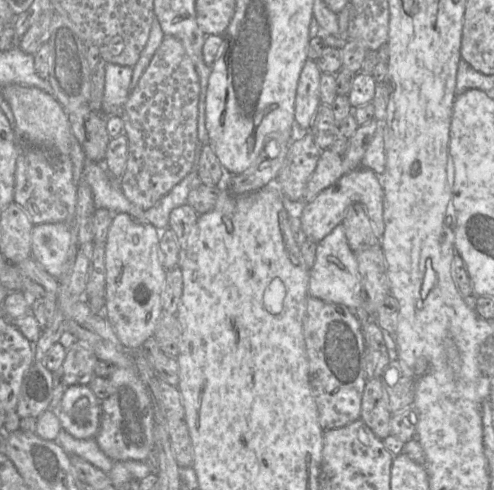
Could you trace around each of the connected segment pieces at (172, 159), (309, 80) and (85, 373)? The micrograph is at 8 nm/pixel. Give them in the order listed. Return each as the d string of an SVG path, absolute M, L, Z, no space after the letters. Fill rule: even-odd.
M164 35L137 86L130 92L121 114L128 138L128 158L120 186L125 197L141 209L152 208L190 173L200 144L197 132L199 96L199 77L183 44L173 36Z
M307 60L300 73L295 97L295 126L298 131L309 131L320 105L321 71L314 60Z
M82 340L67 348L66 357L62 365L62 379L67 386L71 385L89 385L96 377L95 365L98 361L103 361L98 358L92 348Z

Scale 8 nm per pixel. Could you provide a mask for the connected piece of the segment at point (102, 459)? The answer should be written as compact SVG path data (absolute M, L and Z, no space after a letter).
M62 428L55 442L69 455L79 456L105 473L113 469L114 461L100 449L96 438L77 439Z

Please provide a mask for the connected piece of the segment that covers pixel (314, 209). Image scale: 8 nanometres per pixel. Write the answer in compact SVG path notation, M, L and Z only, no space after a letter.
M364 167L346 173L333 185L321 191L314 200L307 202L300 218L301 229L308 239L318 243L342 223L348 208L354 203L361 203L364 206L373 232L381 238L384 233L384 190L380 177L372 170Z

